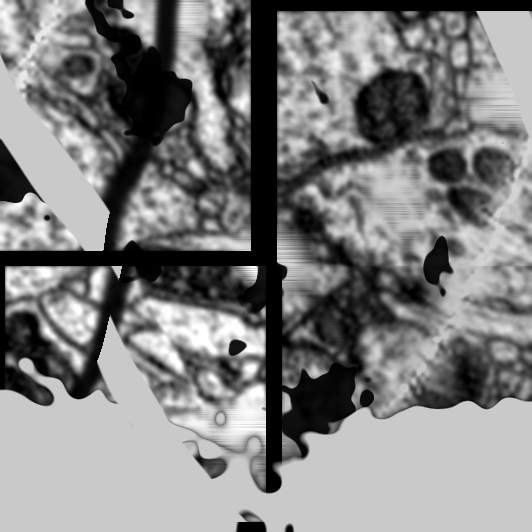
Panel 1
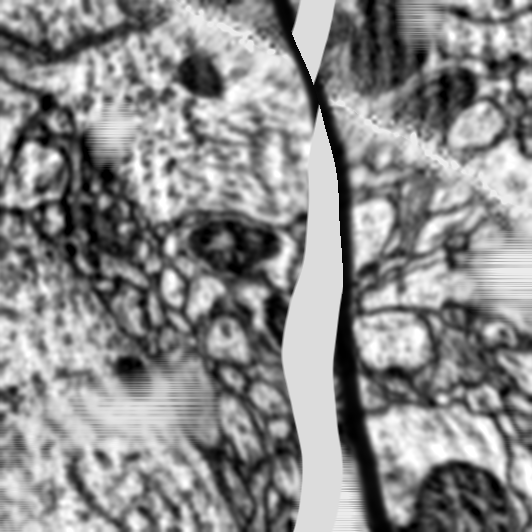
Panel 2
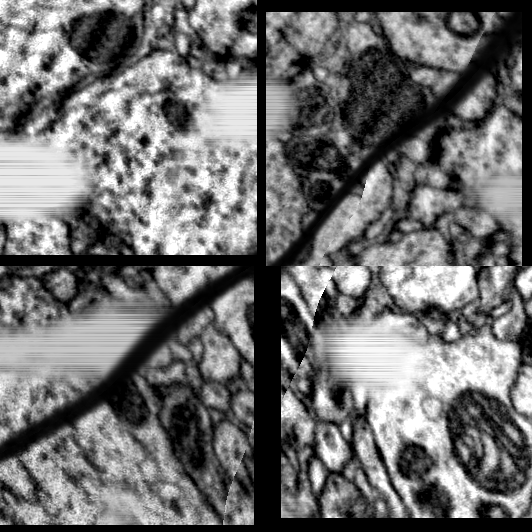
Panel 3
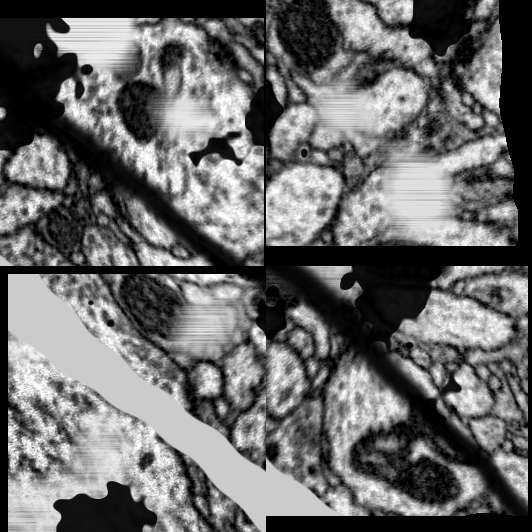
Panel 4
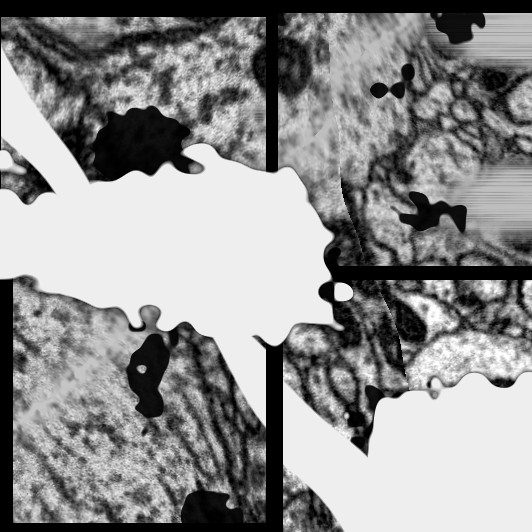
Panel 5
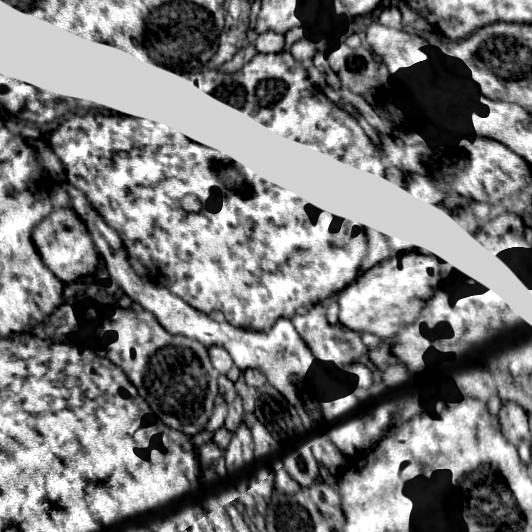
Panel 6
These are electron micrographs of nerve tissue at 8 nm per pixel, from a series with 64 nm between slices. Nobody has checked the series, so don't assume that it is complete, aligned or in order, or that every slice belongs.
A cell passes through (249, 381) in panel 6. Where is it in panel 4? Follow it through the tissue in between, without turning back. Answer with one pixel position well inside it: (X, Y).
(225, 294)

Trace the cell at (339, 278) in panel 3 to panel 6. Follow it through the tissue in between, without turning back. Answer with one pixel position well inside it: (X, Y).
(332, 345)

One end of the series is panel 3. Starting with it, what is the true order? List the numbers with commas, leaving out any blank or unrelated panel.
3, 2, 5, 4, 1, 6

